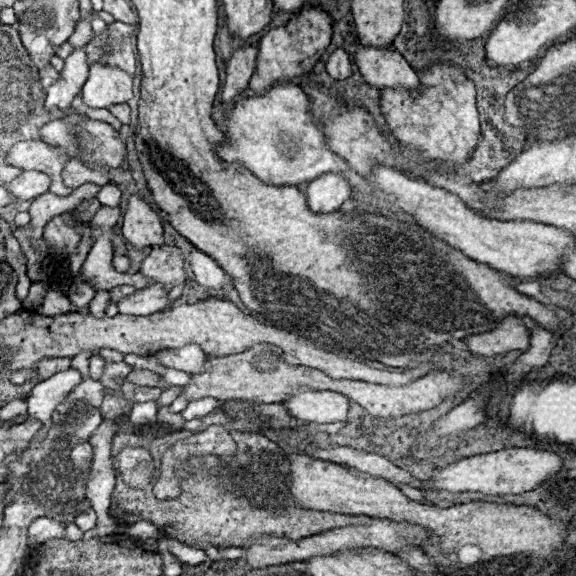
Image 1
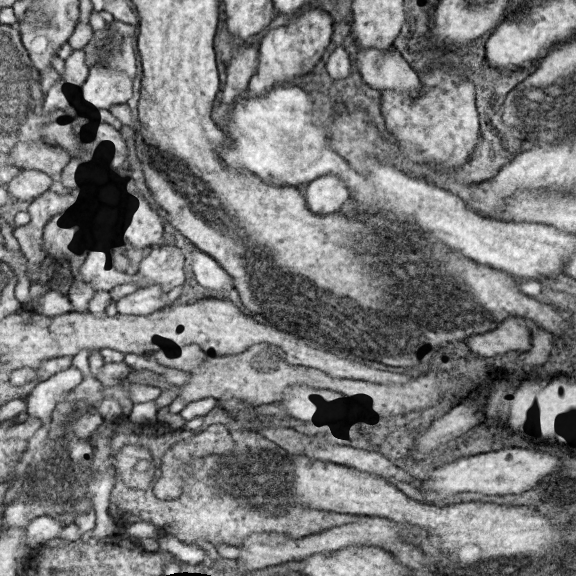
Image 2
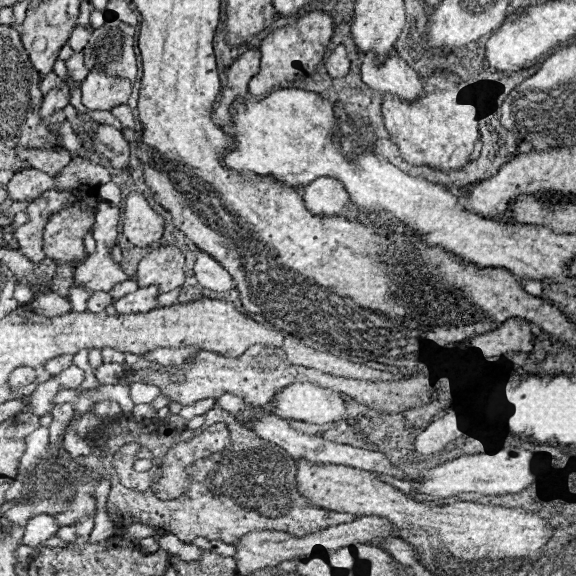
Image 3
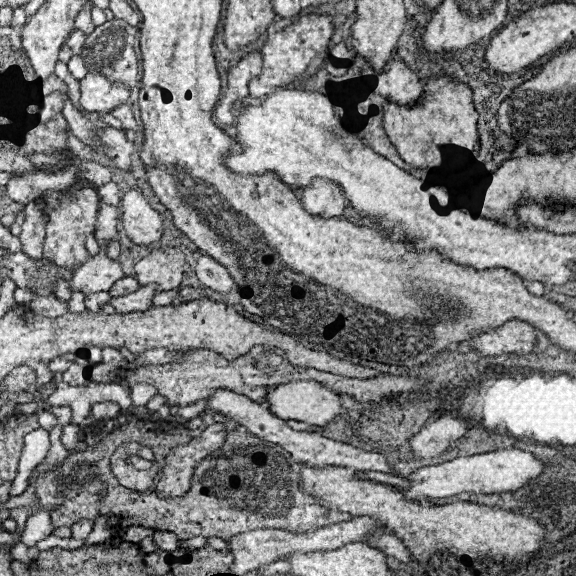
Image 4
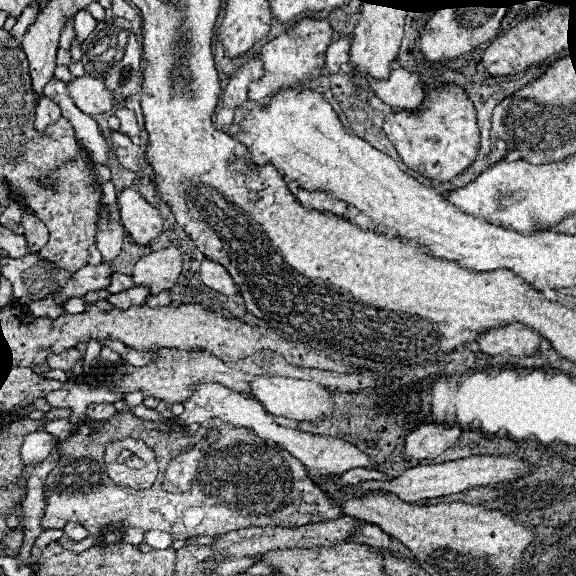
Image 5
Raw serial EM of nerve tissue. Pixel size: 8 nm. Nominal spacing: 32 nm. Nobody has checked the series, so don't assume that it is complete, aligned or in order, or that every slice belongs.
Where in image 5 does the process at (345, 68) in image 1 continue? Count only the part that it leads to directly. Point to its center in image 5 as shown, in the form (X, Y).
(338, 54)

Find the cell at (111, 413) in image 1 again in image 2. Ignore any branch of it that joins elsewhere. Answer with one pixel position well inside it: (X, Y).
(110, 408)

